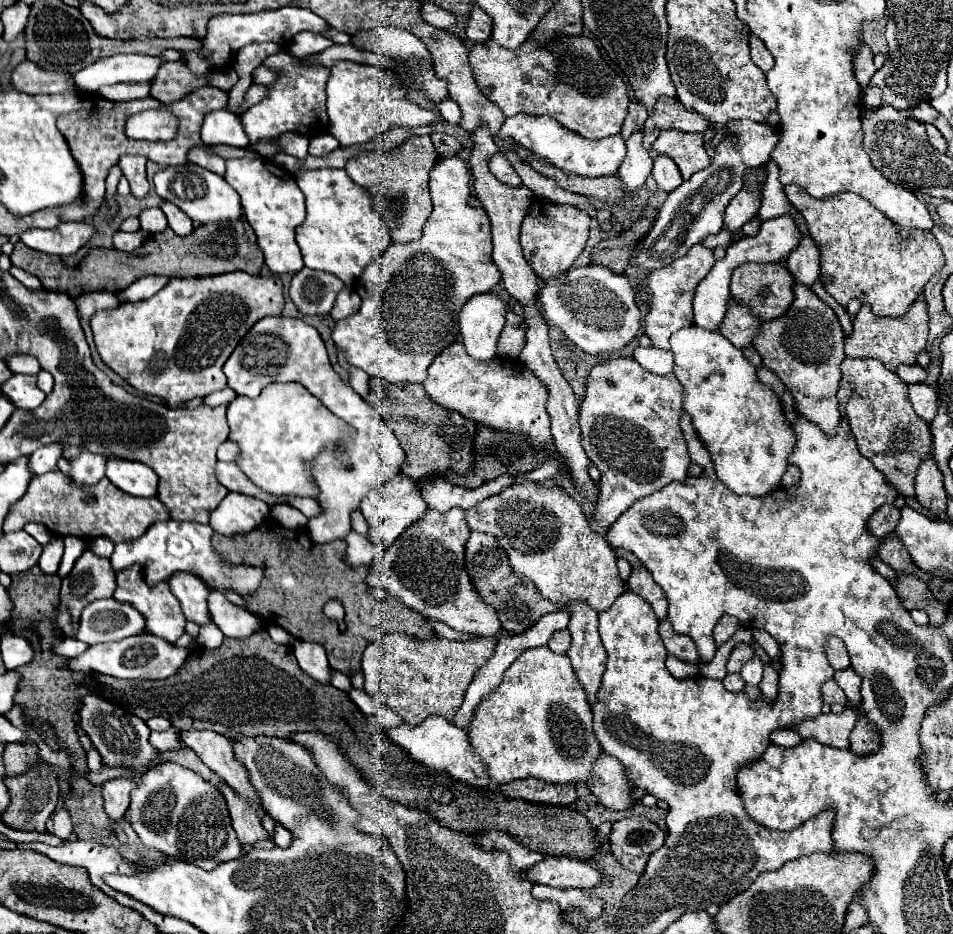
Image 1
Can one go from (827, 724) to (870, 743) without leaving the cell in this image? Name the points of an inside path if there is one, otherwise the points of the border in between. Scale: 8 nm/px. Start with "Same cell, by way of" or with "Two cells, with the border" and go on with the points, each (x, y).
Two cells, with the border (850, 748), (850, 735), (852, 734), (852, 731), (854, 730), (856, 723), (858, 722), (858, 709)

